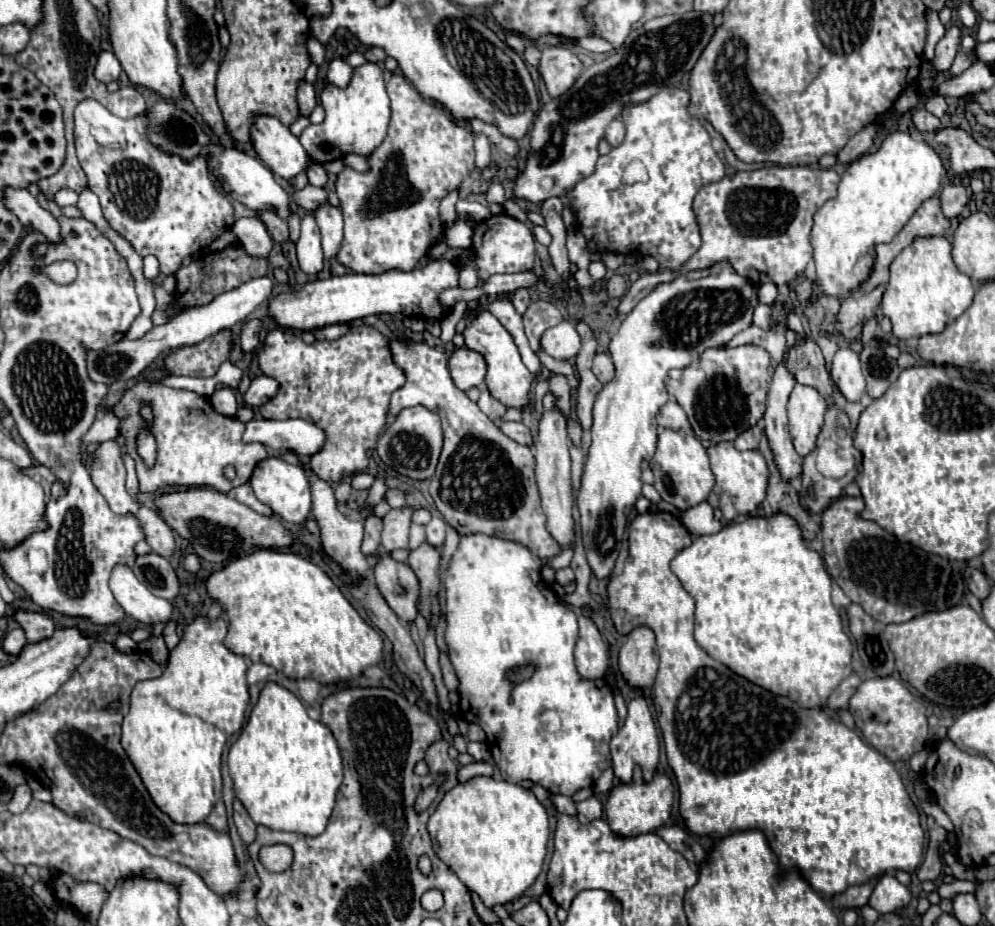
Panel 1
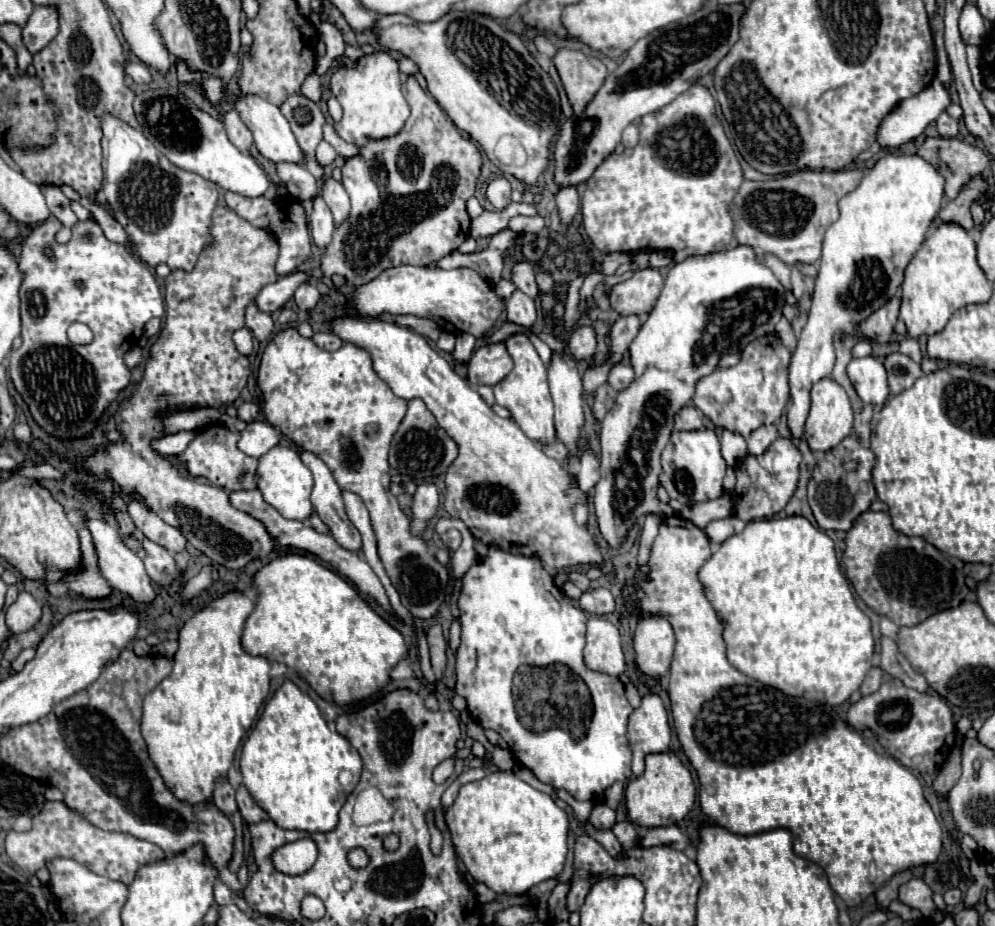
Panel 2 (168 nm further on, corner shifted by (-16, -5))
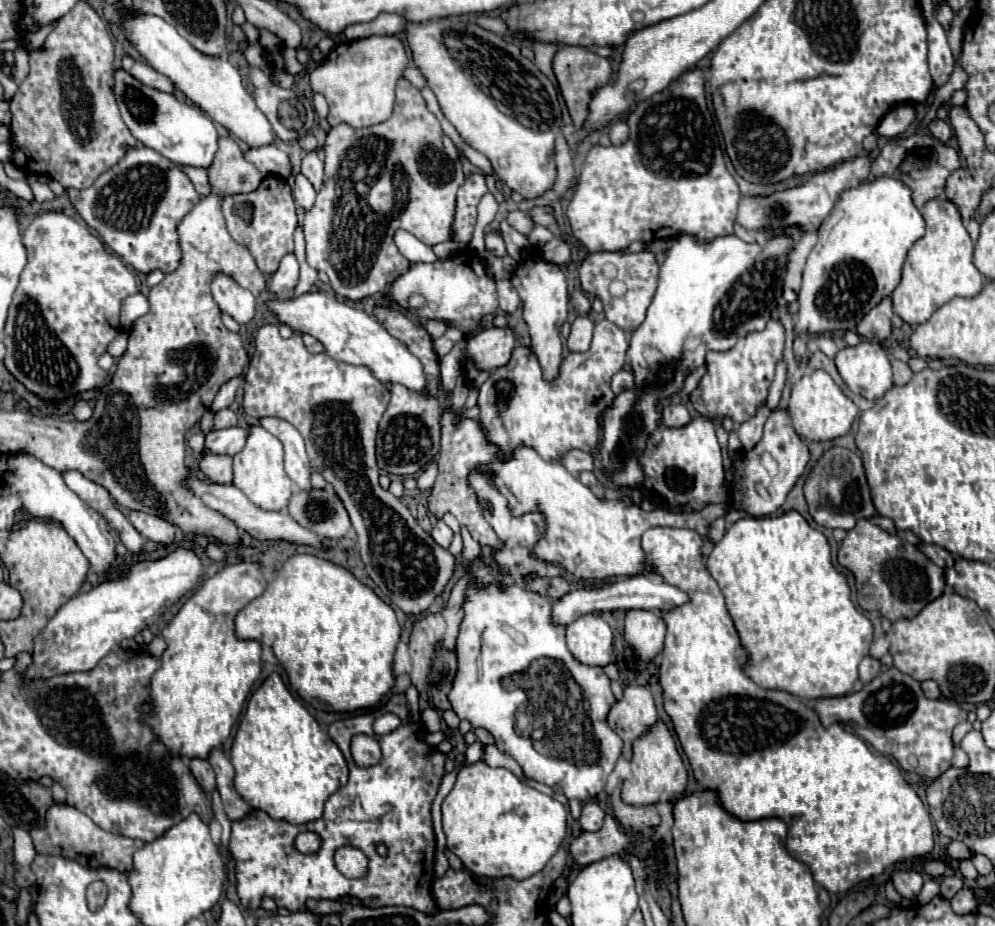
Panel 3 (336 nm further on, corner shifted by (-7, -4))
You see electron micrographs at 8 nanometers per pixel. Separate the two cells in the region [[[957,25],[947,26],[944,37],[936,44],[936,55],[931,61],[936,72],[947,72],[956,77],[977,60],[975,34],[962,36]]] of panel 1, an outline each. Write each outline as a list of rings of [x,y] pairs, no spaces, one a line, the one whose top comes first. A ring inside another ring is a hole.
[[[957,25],[947,26],[944,37],[936,44],[936,55],[931,61],[936,72],[947,72],[958,53],[962,31]]]
[[[975,34],[962,36],[958,53],[954,57],[950,70],[947,71],[950,76],[956,77],[962,74],[972,63],[975,63],[977,60],[976,46],[978,44],[979,42],[976,40]]]

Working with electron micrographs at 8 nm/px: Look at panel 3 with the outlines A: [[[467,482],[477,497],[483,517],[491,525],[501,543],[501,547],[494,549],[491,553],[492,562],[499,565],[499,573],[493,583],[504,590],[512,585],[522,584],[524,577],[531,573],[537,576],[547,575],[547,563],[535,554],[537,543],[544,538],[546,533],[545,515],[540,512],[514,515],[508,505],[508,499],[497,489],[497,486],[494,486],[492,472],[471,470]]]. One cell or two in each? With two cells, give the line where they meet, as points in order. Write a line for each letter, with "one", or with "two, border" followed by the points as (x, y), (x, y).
A: one

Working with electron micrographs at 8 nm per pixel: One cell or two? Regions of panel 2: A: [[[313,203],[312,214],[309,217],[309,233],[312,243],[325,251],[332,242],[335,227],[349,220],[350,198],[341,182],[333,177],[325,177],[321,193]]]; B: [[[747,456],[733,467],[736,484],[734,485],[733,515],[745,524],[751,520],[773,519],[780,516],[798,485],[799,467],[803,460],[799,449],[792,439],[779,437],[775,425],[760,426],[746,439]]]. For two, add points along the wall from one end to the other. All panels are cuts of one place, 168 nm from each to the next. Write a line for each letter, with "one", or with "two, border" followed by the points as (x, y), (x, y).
A: two, border (320, 194), (331, 212), (332, 221), (335, 226)
B: two, border (779, 437), (764, 453), (758, 455), (748, 454)

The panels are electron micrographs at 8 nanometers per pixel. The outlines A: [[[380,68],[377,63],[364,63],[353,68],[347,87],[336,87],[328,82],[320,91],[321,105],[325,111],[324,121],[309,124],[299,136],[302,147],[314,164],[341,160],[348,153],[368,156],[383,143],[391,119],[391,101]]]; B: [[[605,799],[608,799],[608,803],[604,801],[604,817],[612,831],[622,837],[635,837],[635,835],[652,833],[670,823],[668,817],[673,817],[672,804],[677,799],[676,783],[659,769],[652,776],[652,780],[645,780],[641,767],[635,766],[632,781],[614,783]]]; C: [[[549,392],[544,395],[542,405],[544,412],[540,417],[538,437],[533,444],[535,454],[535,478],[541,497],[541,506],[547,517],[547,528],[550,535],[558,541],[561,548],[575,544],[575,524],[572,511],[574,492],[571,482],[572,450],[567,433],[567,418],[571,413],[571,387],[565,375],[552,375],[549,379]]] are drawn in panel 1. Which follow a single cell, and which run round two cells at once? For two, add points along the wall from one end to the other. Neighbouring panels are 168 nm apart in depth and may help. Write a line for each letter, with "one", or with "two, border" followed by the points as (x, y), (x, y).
A: one
B: one
C: two, border (549, 392), (555, 397), (557, 407), (567, 417)

